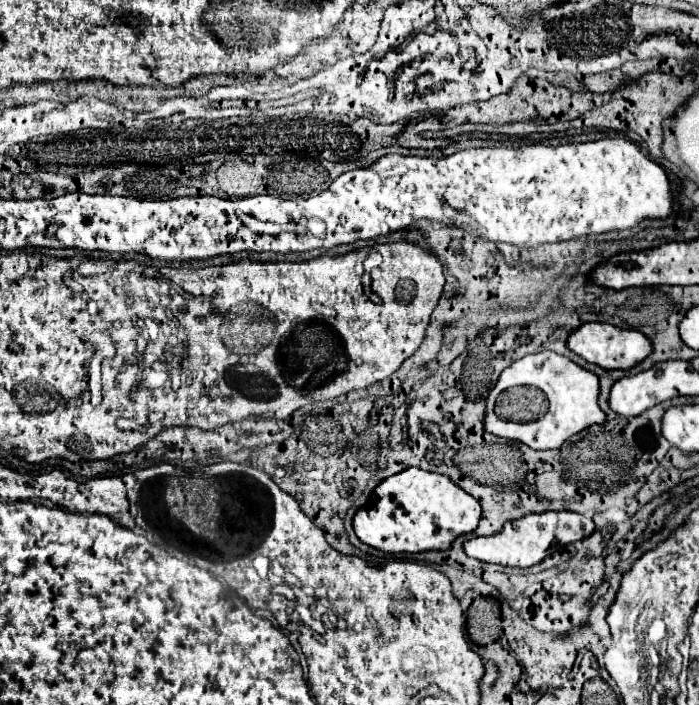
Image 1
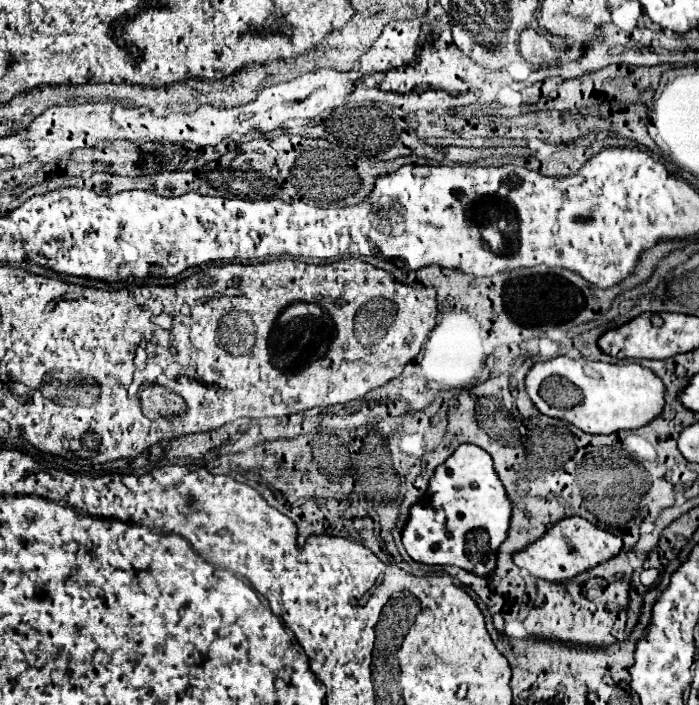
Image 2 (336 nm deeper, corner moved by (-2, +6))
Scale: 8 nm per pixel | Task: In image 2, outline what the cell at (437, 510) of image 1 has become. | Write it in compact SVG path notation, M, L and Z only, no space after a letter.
M460 444L454 450L454 454L442 466L436 468L426 496L412 506L410 520L402 530L402 542L406 552L420 564L460 566L462 570L488 578L496 568L496 552L508 536L510 516L512 516L512 502L504 490L502 480L494 470L490 454L476 444Z

